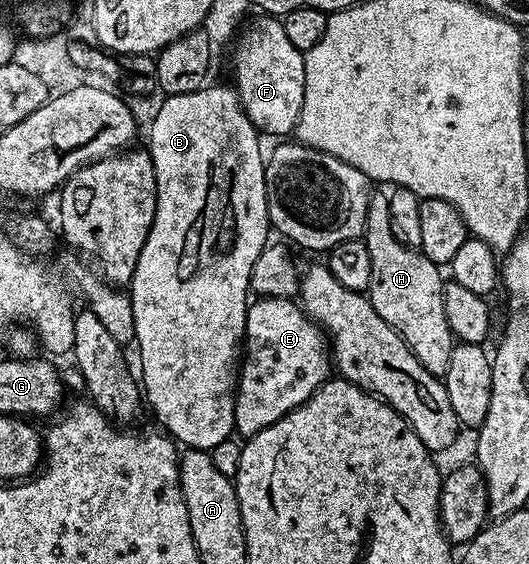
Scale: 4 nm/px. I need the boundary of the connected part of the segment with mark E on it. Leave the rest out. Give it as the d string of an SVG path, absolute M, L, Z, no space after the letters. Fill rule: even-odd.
M282 296L253 299L248 305L242 363L236 381L235 431L247 438L266 430L266 426L308 401L329 376L330 348L321 325L295 299Z

